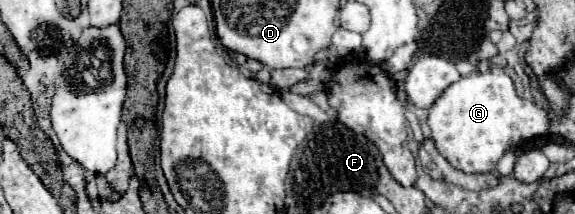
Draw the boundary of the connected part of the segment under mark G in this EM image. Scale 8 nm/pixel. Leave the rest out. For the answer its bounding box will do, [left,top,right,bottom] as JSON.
[428,61,550,173]

